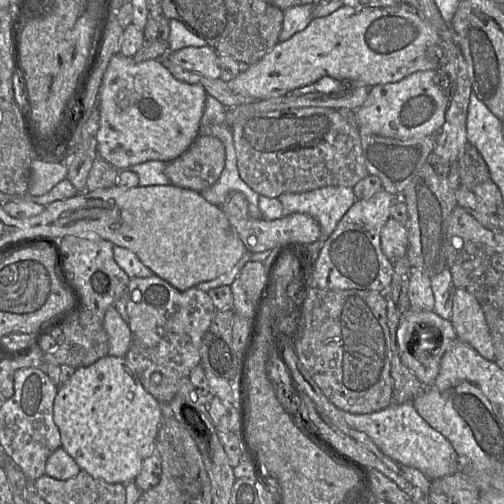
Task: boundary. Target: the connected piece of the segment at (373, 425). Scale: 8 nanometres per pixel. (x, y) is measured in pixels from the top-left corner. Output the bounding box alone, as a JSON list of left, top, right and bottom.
[344,402,461,480]

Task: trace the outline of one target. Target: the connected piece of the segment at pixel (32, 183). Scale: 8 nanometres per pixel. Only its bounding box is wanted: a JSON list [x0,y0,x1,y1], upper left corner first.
[28,157,68,196]

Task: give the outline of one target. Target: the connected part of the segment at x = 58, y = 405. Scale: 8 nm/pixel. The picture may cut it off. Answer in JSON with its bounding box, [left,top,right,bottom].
[53,355,162,484]

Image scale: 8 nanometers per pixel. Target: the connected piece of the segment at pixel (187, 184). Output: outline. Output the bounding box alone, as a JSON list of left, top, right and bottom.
[165,135,225,193]

